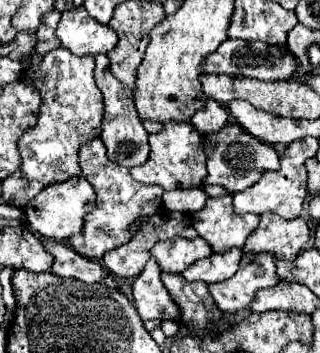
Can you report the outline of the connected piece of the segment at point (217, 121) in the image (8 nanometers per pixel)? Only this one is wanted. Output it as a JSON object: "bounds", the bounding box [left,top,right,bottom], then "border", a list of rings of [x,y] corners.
{"bounds":[189,100,227,136],"border":[[[209,100],[207,106],[203,110],[199,110],[191,120],[189,124],[195,126],[195,130],[201,134],[201,136],[207,136],[211,132],[217,132],[217,130],[223,130],[223,126],[227,124],[227,112],[215,102],[215,100]]]}

